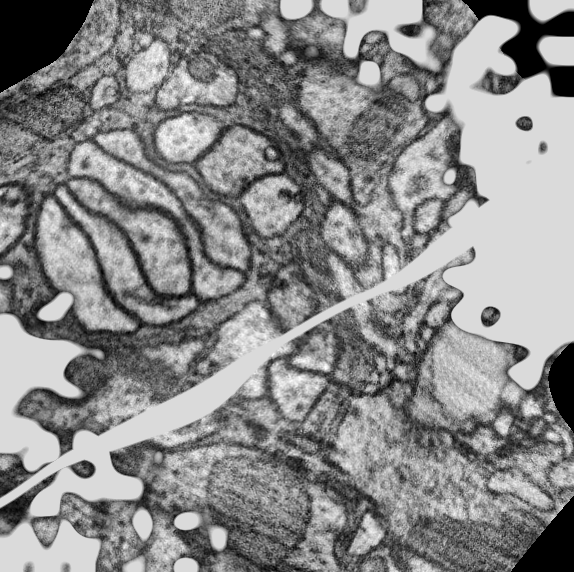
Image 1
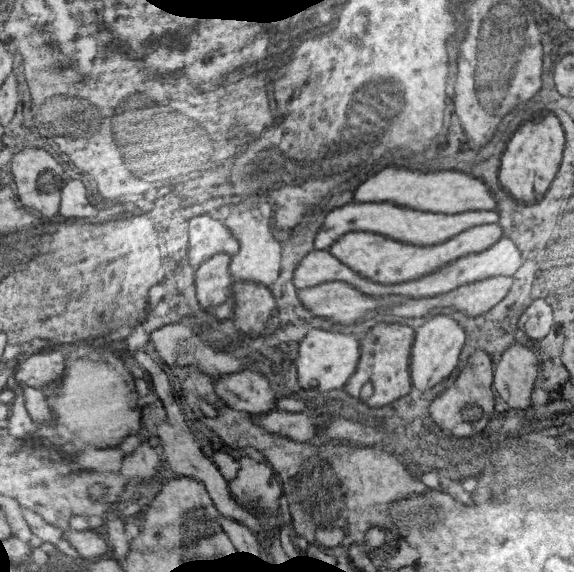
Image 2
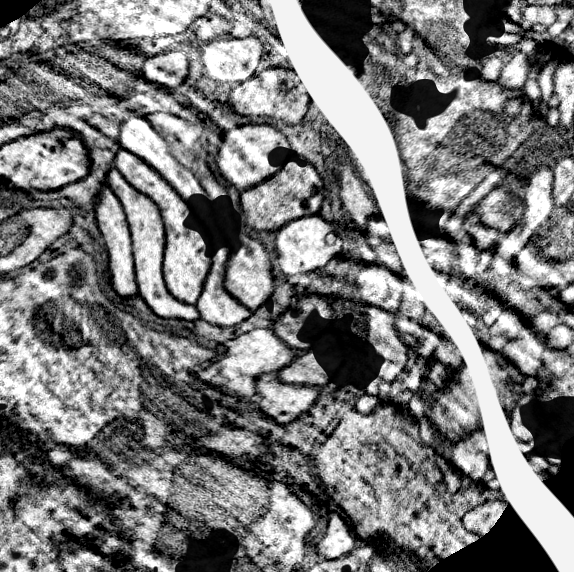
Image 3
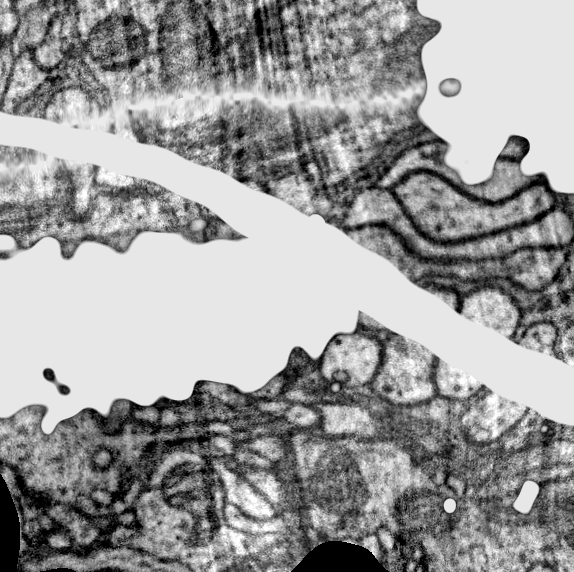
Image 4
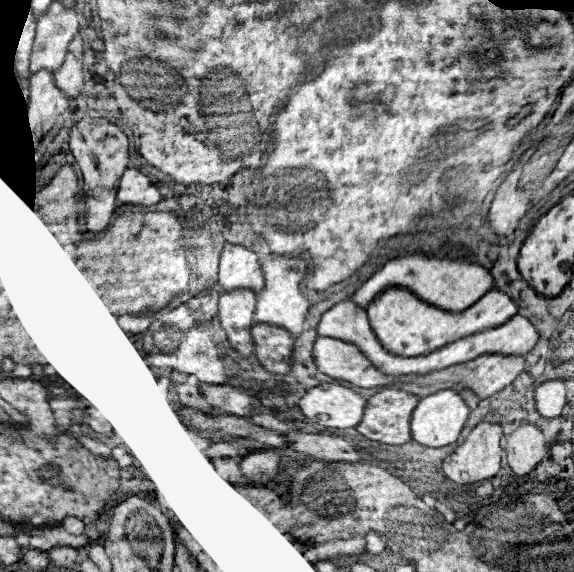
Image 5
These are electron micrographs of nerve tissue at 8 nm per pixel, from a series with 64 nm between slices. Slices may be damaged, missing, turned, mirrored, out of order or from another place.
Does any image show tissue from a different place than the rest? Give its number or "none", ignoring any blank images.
none

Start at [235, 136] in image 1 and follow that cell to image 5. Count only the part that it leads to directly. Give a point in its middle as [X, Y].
[387, 424]

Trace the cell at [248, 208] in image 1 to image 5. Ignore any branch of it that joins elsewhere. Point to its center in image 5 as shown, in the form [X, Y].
[336, 401]

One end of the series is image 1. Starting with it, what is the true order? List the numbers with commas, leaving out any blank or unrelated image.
1, 2, 3, 4, 5

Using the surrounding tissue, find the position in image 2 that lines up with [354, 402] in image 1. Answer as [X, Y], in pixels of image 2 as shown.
[162, 266]

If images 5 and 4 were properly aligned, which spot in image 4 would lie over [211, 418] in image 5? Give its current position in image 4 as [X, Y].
[233, 406]

